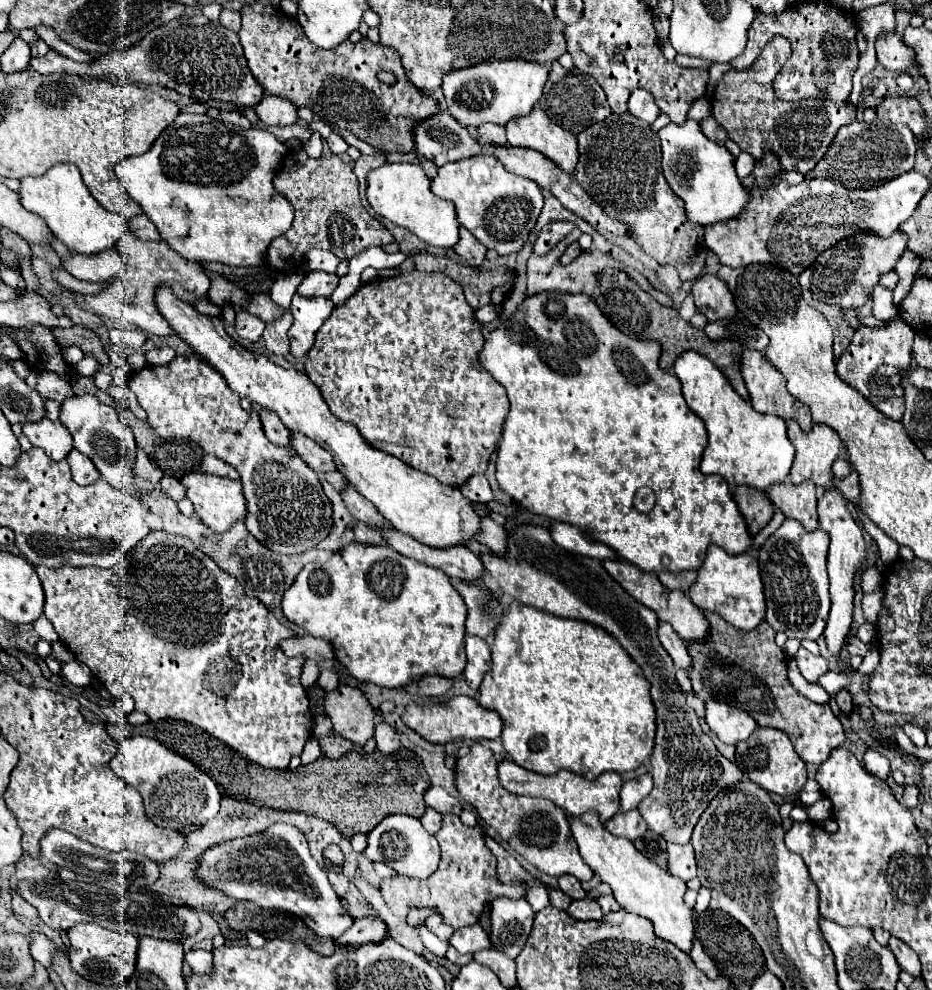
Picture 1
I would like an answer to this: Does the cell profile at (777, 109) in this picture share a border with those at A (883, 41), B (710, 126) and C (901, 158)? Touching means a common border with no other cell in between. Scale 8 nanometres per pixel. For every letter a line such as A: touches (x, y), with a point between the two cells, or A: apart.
A: apart
B: touches (720, 125)
C: touches (831, 141)

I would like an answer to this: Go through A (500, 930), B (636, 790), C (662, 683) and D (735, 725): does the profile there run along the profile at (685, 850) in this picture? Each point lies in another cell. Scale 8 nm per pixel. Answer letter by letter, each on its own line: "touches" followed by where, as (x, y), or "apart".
A: apart
B: apart
C: touches (679, 843)
D: apart

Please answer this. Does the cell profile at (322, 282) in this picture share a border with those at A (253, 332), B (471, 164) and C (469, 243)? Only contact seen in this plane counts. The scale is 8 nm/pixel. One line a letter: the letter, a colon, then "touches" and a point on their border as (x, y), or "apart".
A: apart
B: apart
C: apart

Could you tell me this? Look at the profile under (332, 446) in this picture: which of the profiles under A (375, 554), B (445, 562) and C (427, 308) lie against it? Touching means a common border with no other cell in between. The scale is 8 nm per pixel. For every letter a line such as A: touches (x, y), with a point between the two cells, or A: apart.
A: apart
B: touches (425, 543)
C: touches (368, 441)

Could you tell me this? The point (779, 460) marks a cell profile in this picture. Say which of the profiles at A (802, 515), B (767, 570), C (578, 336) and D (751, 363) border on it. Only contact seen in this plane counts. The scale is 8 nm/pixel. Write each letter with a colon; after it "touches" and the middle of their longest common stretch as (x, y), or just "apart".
A: touches (775, 483)
B: apart
C: touches (706, 432)
D: touches (766, 412)

